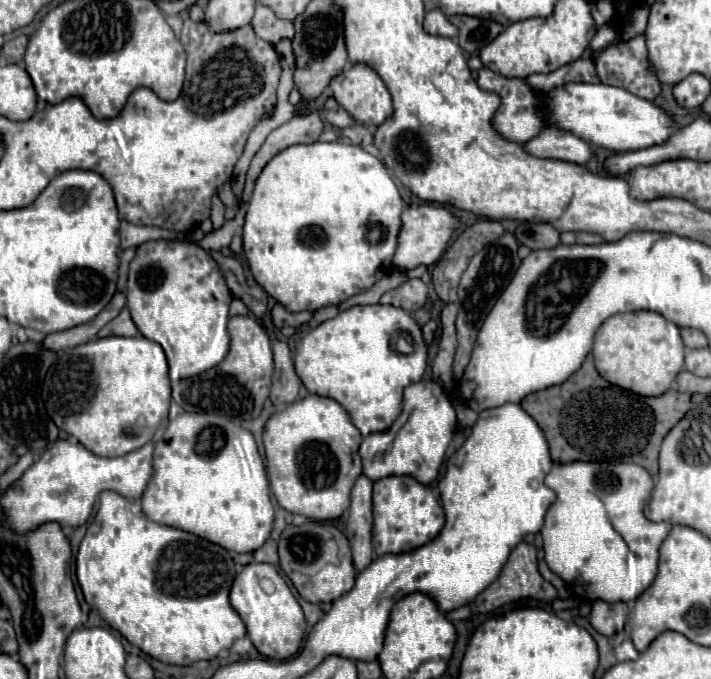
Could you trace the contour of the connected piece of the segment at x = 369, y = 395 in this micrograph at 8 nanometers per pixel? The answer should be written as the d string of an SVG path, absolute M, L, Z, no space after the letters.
M362 305L338 313L334 319L320 323L312 329L296 349L294 367L310 393L332 397L350 413L352 423L362 435L386 431L400 413L404 387L422 379L426 371L426 343L422 339L420 325L410 313L394 305Z

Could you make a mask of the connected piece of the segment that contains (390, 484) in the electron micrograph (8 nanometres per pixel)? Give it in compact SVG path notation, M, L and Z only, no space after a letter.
M386 477L374 483L374 531L372 543L378 555L404 553L422 547L444 527L444 511L430 491L414 477Z

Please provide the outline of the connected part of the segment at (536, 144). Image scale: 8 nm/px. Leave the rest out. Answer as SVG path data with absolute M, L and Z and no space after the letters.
M544 127L544 133L540 133L536 141L524 143L524 149L528 149L528 153L532 153L534 157L572 161L578 165L588 163L588 159L592 157L592 149L586 141L578 139L576 135L564 129L554 127Z

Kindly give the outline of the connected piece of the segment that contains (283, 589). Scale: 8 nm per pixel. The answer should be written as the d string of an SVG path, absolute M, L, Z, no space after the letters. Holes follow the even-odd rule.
M248 563L242 569L242 573L236 575L236 579L232 583L230 603L238 611L242 621L246 623L248 637L252 639L254 647L264 657L282 661L282 659L290 659L292 655L298 653L302 639L304 639L304 631L306 631L306 619L304 619L300 603L296 601L296 597L290 591L290 587L286 585L286 581L280 577L280 573L272 565ZM264 579L268 579L274 585L272 591L264 589L264 585L262 585Z

